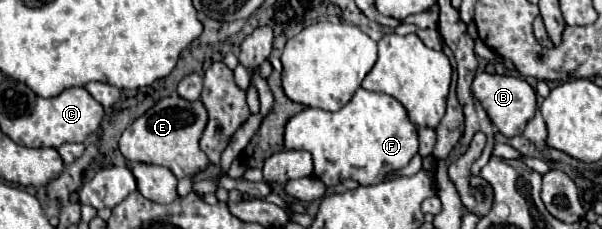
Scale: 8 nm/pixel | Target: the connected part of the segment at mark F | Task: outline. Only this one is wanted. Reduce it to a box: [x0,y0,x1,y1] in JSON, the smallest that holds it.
[285,89,417,187]

